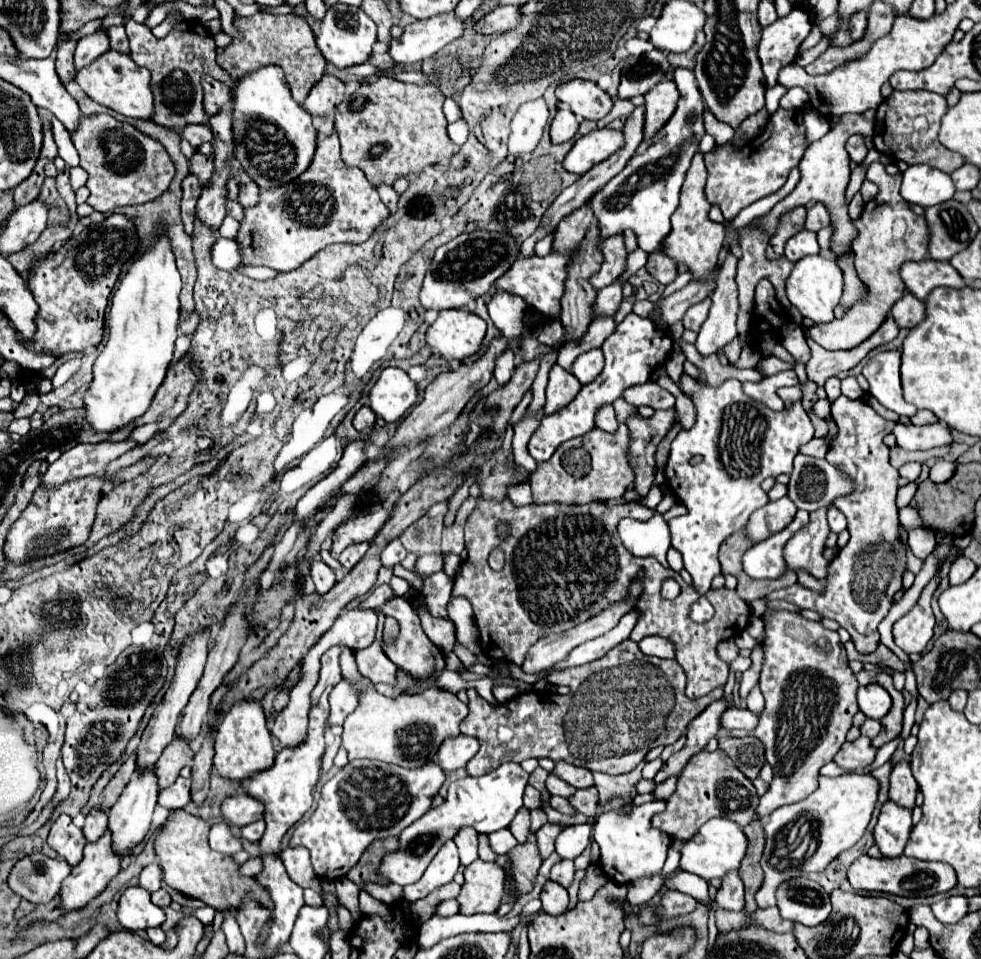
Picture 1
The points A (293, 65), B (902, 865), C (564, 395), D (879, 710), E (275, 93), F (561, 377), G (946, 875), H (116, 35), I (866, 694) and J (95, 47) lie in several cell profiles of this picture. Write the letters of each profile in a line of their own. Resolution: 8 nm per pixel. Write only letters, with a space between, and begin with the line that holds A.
A
B G
C F
D I
E
H
J

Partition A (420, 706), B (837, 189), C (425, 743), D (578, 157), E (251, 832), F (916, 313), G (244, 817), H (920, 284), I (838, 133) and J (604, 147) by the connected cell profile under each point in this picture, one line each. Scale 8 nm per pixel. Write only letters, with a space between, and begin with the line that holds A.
A C
B I
D J
E
F
G
H

